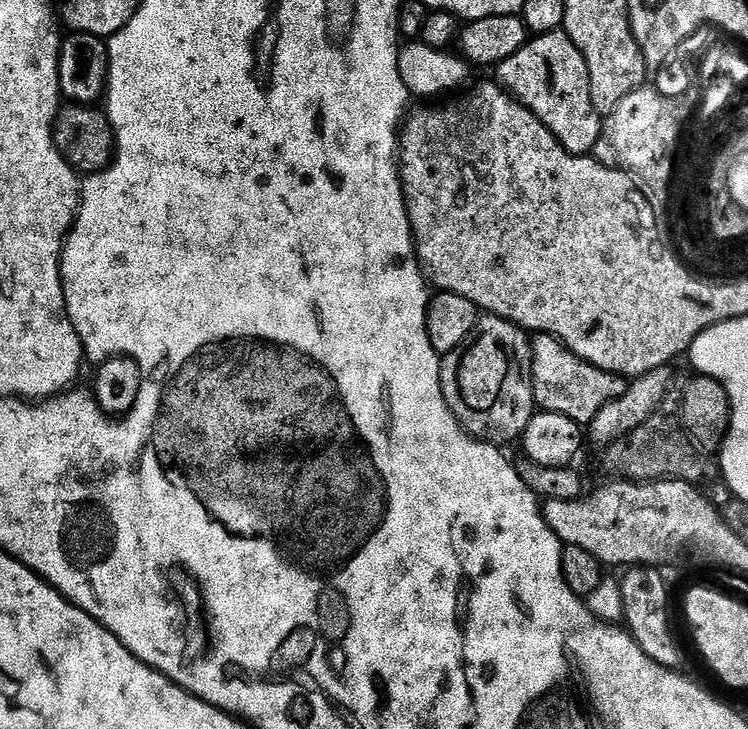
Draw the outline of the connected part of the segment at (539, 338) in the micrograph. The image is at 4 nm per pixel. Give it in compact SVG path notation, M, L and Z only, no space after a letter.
M545 332L535 333L532 341L532 385L537 409L562 414L575 424L587 426L610 402L622 398L629 381L618 372L607 372L575 356L555 336Z

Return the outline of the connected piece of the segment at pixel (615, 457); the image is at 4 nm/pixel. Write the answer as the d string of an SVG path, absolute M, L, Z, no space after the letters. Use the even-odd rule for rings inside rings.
M692 374L689 380L677 379L668 390L668 396L660 403L658 410L642 426L638 426L623 440L615 440L614 452L603 453L604 468L613 472L613 477L622 480L647 482L650 480L687 480L692 477L692 460L715 469L720 455L720 446L728 434L728 423L732 421L732 407L726 390L714 378Z

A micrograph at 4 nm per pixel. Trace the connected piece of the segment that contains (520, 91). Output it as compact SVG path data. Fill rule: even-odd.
M563 30L533 35L518 54L510 54L495 72L500 87L526 105L572 156L589 155L591 148L602 140L602 117L590 98L586 58L582 58L582 50L574 46Z

